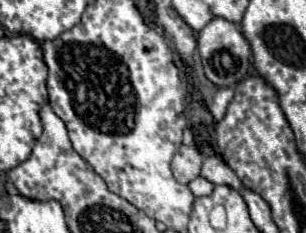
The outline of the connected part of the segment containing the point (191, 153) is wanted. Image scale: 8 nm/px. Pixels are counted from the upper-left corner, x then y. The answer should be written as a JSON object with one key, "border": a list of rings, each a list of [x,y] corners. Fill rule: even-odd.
{"border":[[[181,145],[179,151],[173,155],[171,169],[173,169],[173,175],[177,177],[177,181],[189,183],[189,181],[193,181],[193,177],[199,175],[201,163],[203,163],[203,155],[195,147]]]}

